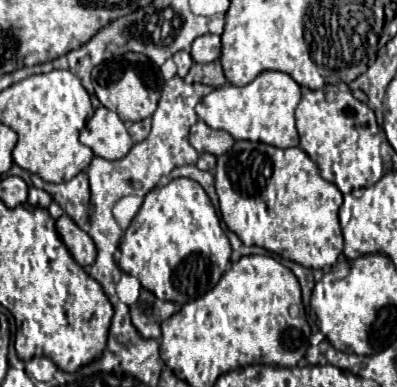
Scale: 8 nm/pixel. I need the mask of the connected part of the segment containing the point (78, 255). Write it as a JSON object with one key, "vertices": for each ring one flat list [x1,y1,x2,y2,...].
{"vertices":[[60,216,56,220,56,232,60,234,62,242,66,244,68,252,74,256,74,260,80,266,90,266,96,260,96,246,92,242,92,238,80,230,68,216]]}

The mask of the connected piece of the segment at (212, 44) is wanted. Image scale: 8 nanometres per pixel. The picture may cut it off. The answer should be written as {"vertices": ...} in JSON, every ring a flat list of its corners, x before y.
{"vertices":[[204,34,200,38,196,38,192,42,192,50,190,56,194,62,206,64,206,62,214,62,220,58,220,36,216,34]]}

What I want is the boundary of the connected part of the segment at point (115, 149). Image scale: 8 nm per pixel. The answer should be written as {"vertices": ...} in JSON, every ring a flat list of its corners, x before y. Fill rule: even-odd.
{"vertices":[[102,106,94,112,86,128,80,132,80,142,92,148,96,156,102,156,106,160,120,160,134,146,134,140,130,138,120,116]]}

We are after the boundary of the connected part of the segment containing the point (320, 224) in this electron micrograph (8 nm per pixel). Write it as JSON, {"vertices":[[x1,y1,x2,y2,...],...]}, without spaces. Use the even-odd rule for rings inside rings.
{"vertices":[[236,142,216,164,216,194,222,220,246,246,262,246,306,268,328,268,342,252,338,208,340,190,326,182,318,166,300,148,276,148,262,142]]}

